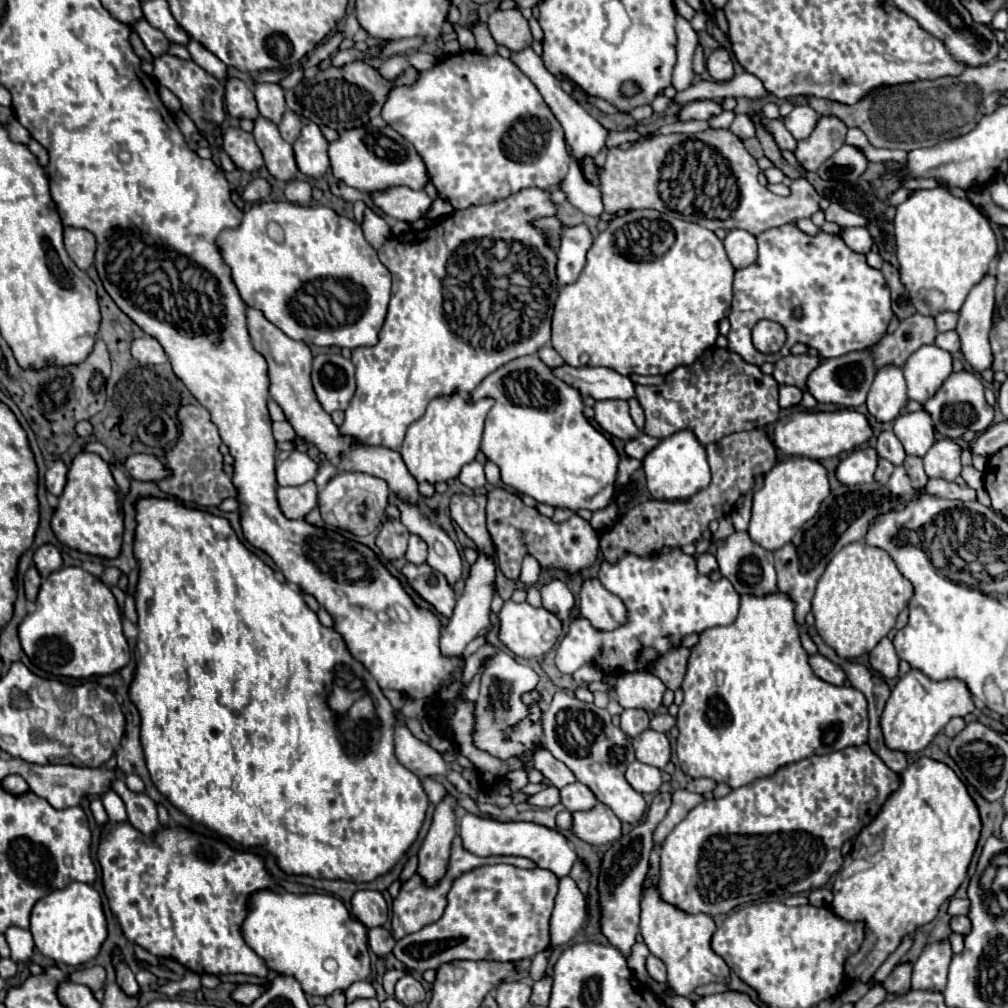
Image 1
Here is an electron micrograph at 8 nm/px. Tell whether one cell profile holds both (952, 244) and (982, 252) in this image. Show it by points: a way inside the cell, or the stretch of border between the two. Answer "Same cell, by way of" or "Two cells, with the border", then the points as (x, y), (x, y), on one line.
Same cell, by way of (975, 239)

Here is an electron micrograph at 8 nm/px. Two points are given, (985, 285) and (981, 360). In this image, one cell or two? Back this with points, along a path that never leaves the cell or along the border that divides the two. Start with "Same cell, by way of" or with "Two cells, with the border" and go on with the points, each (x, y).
Same cell, by way of (978, 304)

